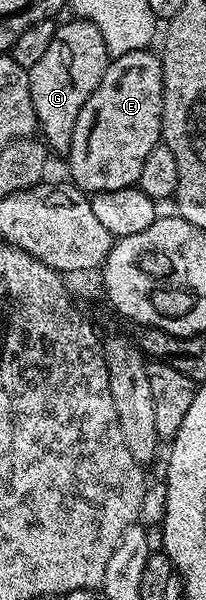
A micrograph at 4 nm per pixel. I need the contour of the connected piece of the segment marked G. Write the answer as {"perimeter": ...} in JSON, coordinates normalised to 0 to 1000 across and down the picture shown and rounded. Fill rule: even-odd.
{"perimeter":[[[350,30],[335,40],[296,38],[277,45],[262,63],[243,63],[223,92],[184,102],[184,110],[131,115],[184,220],[257,255],[325,257],[340,250],[379,190],[398,190],[417,163],[437,163],[476,137],[495,137],[529,98],[529,87],[471,43],[427,33]]]}

